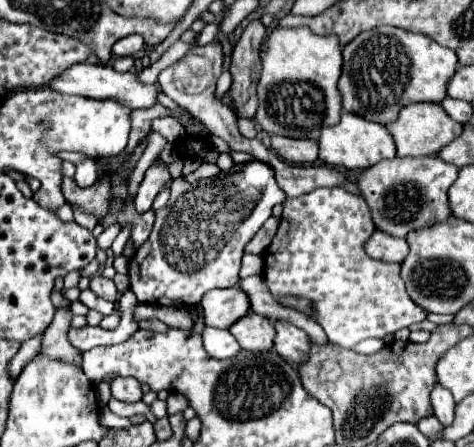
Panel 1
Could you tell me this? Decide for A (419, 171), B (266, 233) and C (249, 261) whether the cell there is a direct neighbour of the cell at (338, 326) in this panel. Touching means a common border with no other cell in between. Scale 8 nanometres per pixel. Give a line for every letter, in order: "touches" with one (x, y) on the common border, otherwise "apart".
A: touches (369, 209)
B: touches (273, 236)
C: touches (264, 263)

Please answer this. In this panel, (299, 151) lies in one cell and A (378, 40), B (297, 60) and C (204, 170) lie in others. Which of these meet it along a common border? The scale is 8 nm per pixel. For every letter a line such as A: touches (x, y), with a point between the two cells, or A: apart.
A: apart
B: touches (294, 138)
C: apart

